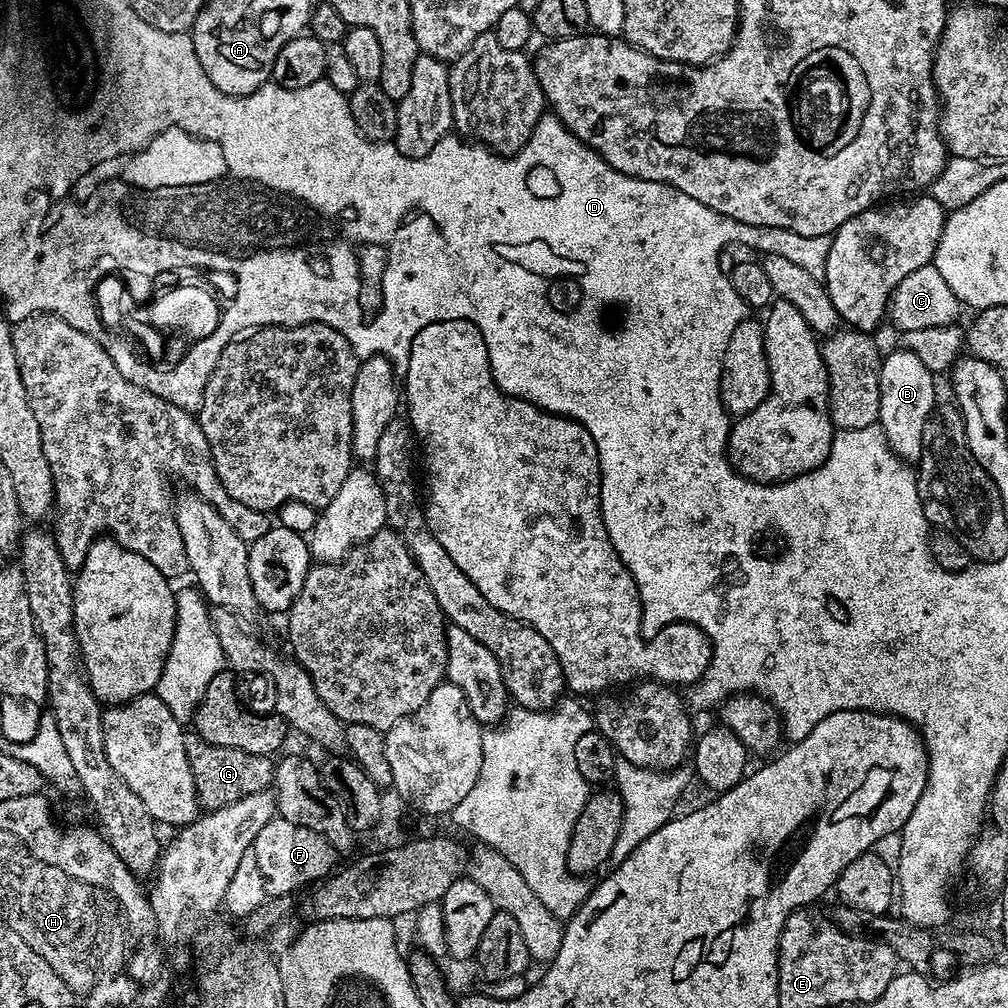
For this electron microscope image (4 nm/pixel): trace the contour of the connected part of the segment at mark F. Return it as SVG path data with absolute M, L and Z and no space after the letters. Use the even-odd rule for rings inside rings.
M273 818L258 830L258 838L254 838L250 850L258 862L258 870L262 870L265 889L272 896L296 894L299 888L307 889L325 879L337 867L338 853L328 839L314 834L314 830L306 830L306 826L294 826L294 822L279 818Z

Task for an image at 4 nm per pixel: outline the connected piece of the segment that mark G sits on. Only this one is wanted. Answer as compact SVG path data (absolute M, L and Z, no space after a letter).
M195 734L185 735L184 745L201 809L221 808L230 802L238 802L238 798L246 798L246 794L258 794L273 787L276 764L272 756L250 754L230 746L214 746Z

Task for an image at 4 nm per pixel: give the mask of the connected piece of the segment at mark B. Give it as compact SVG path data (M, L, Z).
M895 350L880 361L880 402L878 423L886 434L887 444L897 457L908 464L920 461L922 431L935 411L937 377L922 366L914 354Z

